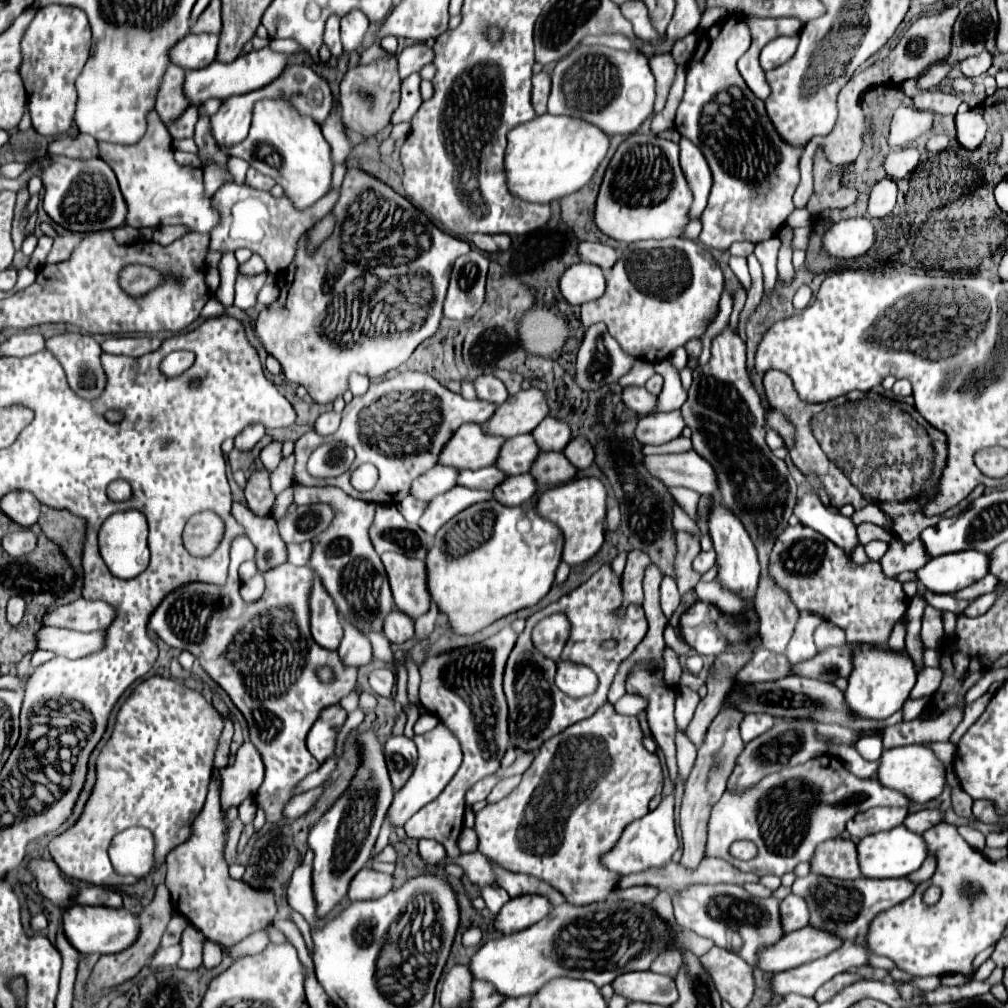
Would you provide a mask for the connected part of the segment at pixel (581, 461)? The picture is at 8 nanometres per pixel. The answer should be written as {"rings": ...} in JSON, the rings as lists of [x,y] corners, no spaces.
{"rings":[[[575,436],[569,446],[565,448],[565,456],[579,468],[587,468],[589,464],[593,464],[595,460],[595,450],[591,446],[591,442],[585,436]]]}

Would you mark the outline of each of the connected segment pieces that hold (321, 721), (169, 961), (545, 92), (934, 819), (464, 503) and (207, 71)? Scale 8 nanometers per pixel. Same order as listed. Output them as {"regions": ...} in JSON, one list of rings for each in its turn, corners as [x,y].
{"regions":[[[[337,704],[325,708],[307,734],[307,750],[319,764],[323,764],[335,752],[335,740],[347,720],[347,712]]],[[[171,946],[171,948],[161,948],[155,952],[155,956],[151,958],[149,962],[149,968],[157,970],[157,968],[163,968],[163,966],[175,966],[177,960],[181,956],[181,948],[179,946]]],[[[539,72],[533,76],[533,108],[537,110],[537,114],[545,114],[547,112],[547,98],[551,94],[551,76],[547,72]]],[[[923,808],[915,814],[909,814],[903,822],[905,822],[905,826],[909,826],[909,830],[917,830],[921,834],[943,820],[945,818],[943,818],[943,812],[939,808]]],[[[455,486],[453,490],[433,498],[433,502],[429,502],[429,508],[425,510],[425,514],[419,520],[419,526],[435,536],[437,530],[447,524],[455,514],[463,512],[465,508],[477,504],[477,502],[485,502],[491,500],[493,492],[485,492],[485,490],[473,490],[473,488],[465,488],[465,486]]],[[[261,48],[261,50],[251,50],[249,54],[243,54],[239,58],[235,58],[229,64],[223,62],[213,62],[207,68],[201,70],[189,70],[187,78],[185,78],[185,92],[189,94],[191,104],[209,100],[209,98],[219,98],[225,100],[227,96],[235,96],[235,94],[245,94],[249,90],[257,90],[261,86],[267,86],[273,78],[277,78],[277,74],[281,74],[281,70],[285,68],[287,56],[285,54],[277,54],[271,48]]]]}

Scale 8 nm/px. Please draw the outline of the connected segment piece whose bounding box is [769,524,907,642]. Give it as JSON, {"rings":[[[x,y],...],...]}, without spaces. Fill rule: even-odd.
{"rings":[[[797,524],[775,540],[769,554],[769,580],[781,588],[799,610],[823,616],[847,632],[849,642],[883,642],[907,609],[902,584],[885,578],[879,562],[857,564],[825,536]]]}

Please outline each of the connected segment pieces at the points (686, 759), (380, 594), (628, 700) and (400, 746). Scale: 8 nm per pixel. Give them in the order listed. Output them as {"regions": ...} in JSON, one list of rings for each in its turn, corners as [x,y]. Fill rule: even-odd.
{"regions":[[[[677,730],[675,746],[677,746],[677,766],[679,766],[679,772],[681,772],[681,778],[685,780],[691,766],[693,766],[693,762],[695,762],[697,748],[695,748],[695,744],[689,742],[689,738],[685,736],[683,730]]],[[[297,486],[295,502],[297,504],[325,502],[335,510],[331,526],[325,532],[321,532],[317,538],[313,538],[313,556],[309,564],[319,574],[323,586],[329,590],[329,596],[335,600],[339,612],[345,614],[345,618],[349,618],[353,626],[357,626],[363,634],[371,630],[381,632],[385,612],[389,612],[389,606],[393,606],[393,596],[389,590],[381,558],[375,552],[369,538],[369,526],[373,522],[377,504],[351,498],[335,486],[327,488]]],[[[625,694],[615,706],[619,714],[627,714],[627,716],[637,716],[639,712],[645,712],[645,708],[647,708],[647,700],[641,698],[639,694]]],[[[391,736],[385,742],[385,758],[387,758],[387,768],[393,788],[399,790],[403,782],[409,780],[409,776],[413,774],[417,762],[415,742],[407,736]]]]}

